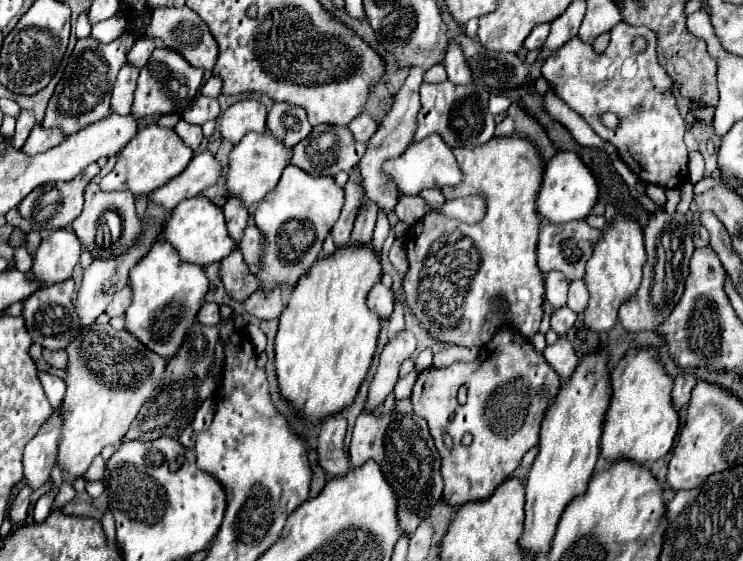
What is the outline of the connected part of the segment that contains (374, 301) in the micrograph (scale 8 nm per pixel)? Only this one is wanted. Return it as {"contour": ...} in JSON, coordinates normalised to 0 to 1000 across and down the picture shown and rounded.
{"contour":[[[507,501],[494,526],[494,544],[510,565],[524,561],[529,554],[529,519],[524,512],[518,512],[513,501]]]}

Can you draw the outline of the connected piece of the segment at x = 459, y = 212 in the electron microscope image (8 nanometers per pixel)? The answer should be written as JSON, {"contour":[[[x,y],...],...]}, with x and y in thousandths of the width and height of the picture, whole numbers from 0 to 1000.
{"contour":[[[642,348],[612,355],[602,365],[596,365],[596,380],[604,383],[604,387],[615,387],[626,398],[639,398],[653,380],[653,358]]]}

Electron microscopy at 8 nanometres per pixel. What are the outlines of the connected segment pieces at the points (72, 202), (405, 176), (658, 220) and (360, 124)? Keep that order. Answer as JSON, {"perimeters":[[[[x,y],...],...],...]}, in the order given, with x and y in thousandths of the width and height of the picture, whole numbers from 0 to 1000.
{"perimeters":[[[[122,291],[109,312],[104,312],[104,319],[66,330],[79,340],[82,355],[77,365],[47,365],[47,340],[39,344],[39,355],[34,355],[34,362],[26,369],[28,387],[42,394],[44,412],[74,412],[79,405],[93,405],[96,394],[104,390],[112,376],[114,333],[133,305],[136,298],[131,291]]],[[[577,241],[564,255],[553,255],[537,280],[515,291],[515,308],[526,323],[532,323],[537,344],[564,344],[580,333],[594,337],[602,330],[615,330],[620,323],[620,305],[615,298],[615,287],[610,283],[607,266],[599,258],[594,241]]],[[[884,376],[868,405],[868,444],[871,465],[865,472],[863,512],[857,515],[857,526],[841,537],[833,551],[833,576],[841,583],[841,590],[879,590],[900,565],[900,554],[906,554],[917,533],[922,497],[927,490],[927,462],[935,447],[922,383],[898,383],[895,376]]],[[[486,201],[470,219],[470,234],[480,255],[494,255],[502,234],[507,234],[507,216],[499,205]]]]}

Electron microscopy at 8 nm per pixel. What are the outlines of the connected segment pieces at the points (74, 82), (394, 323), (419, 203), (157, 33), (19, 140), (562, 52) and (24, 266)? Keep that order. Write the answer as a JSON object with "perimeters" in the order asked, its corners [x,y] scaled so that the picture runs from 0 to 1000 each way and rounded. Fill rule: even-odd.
{"perimeters":[[[[166,59],[160,70],[155,70],[144,80],[133,77],[125,66],[106,70],[90,109],[85,137],[77,148],[71,173],[66,176],[55,226],[79,230],[85,241],[93,244],[93,241],[109,234],[112,226],[144,209],[155,137],[157,137],[160,123],[168,116],[171,91],[179,84],[179,77],[182,77],[182,66],[176,59]]],[[[534,540],[532,544],[532,554],[529,554],[529,565],[524,569],[524,604],[529,604],[534,594],[540,594],[545,586],[545,576],[542,576],[542,540]]],[[[540,348],[532,369],[532,380],[540,394],[545,394],[548,401],[556,401],[567,394],[569,383],[575,380],[575,362],[564,348]]],[[[217,12],[217,16],[206,20],[206,30],[203,30],[192,66],[217,70],[225,87],[238,91],[257,119],[276,123],[276,127],[287,123],[287,116],[292,109],[292,98],[295,98],[292,77],[289,77],[287,62],[281,59],[281,48],[254,12]]],[[[28,198],[28,205],[23,209],[23,230],[20,230],[20,241],[17,241],[17,251],[15,251],[20,266],[31,262],[31,255],[36,251],[44,223],[47,223],[44,198]]],[[[830,41],[822,52],[822,77],[812,94],[801,94],[793,77],[771,66],[731,112],[728,130],[752,173],[787,209],[812,251],[830,266],[833,280],[861,323],[908,337],[925,323],[925,262],[919,251],[925,219],[914,205],[911,180],[903,169],[906,144],[884,112],[879,66],[871,48]],[[857,66],[871,73],[865,91],[852,87]],[[817,198],[833,209],[828,230],[814,226],[806,212]]],[[[20,444],[20,462],[23,462],[23,480],[26,483],[39,483],[42,480],[42,455],[34,444]]]]}

